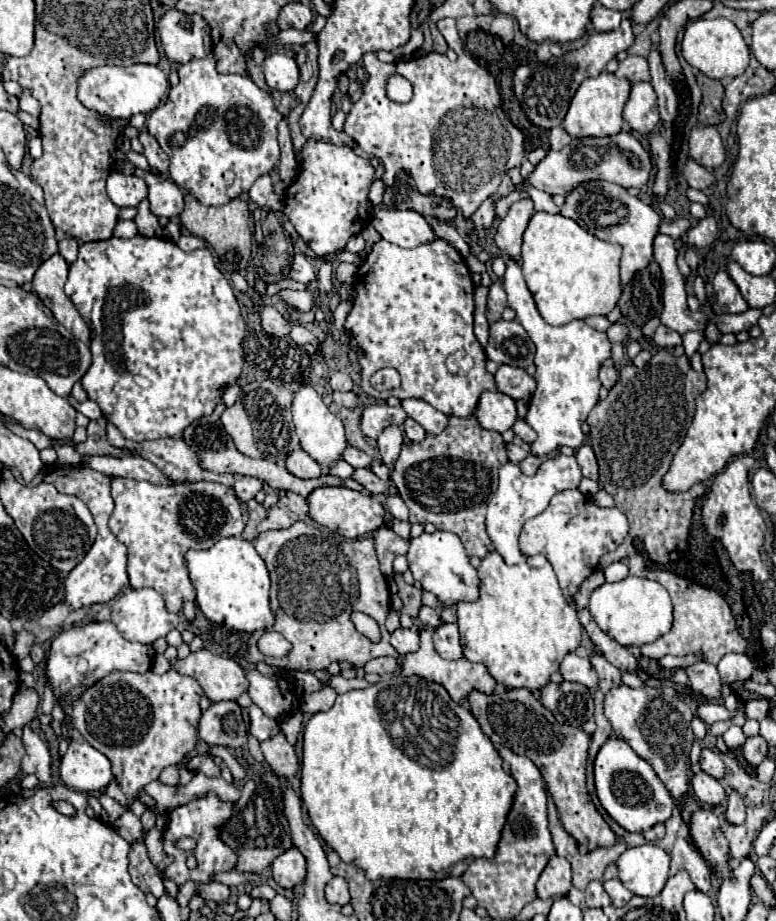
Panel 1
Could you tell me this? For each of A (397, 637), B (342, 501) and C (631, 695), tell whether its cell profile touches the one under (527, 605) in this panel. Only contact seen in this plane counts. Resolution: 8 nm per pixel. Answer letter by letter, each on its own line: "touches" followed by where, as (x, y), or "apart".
A: apart
B: apart
C: apart

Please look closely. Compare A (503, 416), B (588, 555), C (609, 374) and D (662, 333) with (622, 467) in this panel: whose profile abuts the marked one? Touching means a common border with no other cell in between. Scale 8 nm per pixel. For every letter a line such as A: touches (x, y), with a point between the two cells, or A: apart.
A: apart
B: touches (628, 528)
C: touches (617, 381)
D: touches (663, 348)

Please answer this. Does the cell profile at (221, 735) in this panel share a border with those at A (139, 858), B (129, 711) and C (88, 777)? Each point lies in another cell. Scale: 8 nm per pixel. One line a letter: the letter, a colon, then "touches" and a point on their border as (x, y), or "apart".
A: apart
B: touches (197, 725)
C: apart

